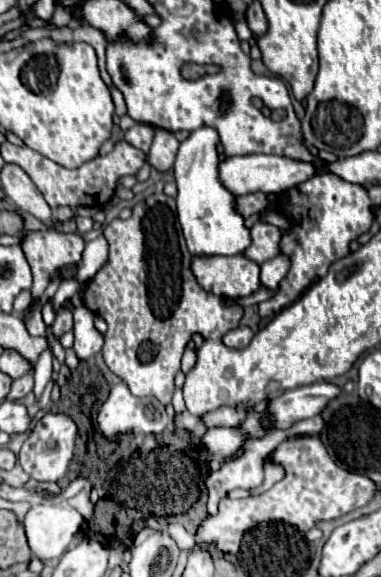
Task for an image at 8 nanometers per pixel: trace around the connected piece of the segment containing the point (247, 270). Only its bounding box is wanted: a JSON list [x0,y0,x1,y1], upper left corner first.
[192,254,262,298]

